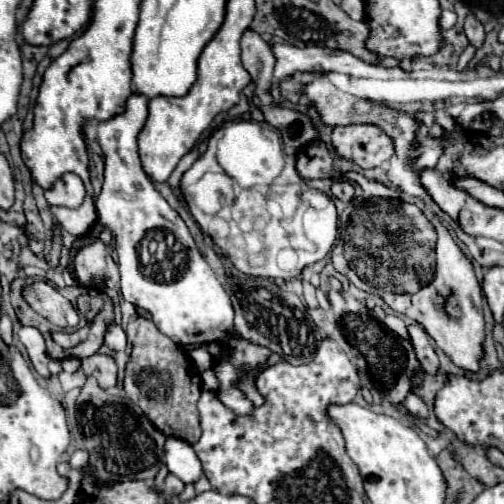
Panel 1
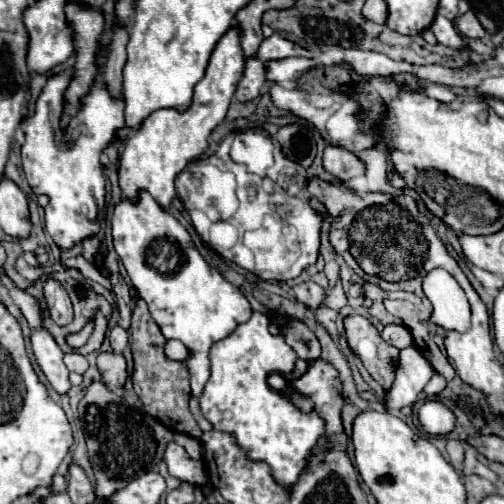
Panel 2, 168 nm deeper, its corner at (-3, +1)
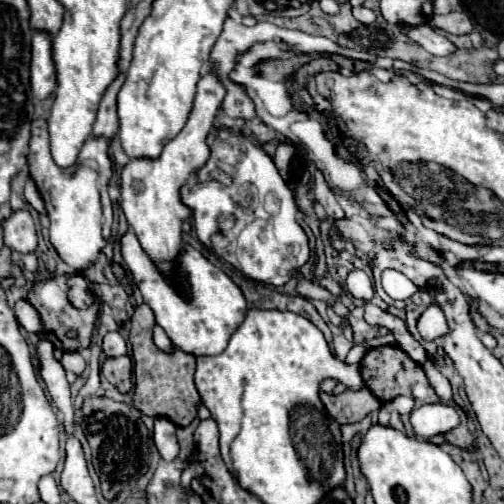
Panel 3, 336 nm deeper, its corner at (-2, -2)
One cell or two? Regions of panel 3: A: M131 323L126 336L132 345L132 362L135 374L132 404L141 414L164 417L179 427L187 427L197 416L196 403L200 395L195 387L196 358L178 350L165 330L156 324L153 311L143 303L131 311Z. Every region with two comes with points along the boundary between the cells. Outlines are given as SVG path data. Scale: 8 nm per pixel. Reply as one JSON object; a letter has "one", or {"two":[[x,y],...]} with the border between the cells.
{"A":{"two":[[156,324],[152,328],[153,343],[163,352],[171,353],[176,348]]}}

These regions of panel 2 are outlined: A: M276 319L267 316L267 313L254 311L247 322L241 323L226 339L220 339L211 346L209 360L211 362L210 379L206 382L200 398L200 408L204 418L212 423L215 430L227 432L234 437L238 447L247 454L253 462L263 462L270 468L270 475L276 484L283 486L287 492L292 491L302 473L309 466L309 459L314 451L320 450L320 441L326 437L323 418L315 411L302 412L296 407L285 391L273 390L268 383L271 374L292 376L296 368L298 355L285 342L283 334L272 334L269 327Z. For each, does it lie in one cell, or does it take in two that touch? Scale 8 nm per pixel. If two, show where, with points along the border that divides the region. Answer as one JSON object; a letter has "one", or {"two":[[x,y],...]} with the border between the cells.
{"A":"one"}

